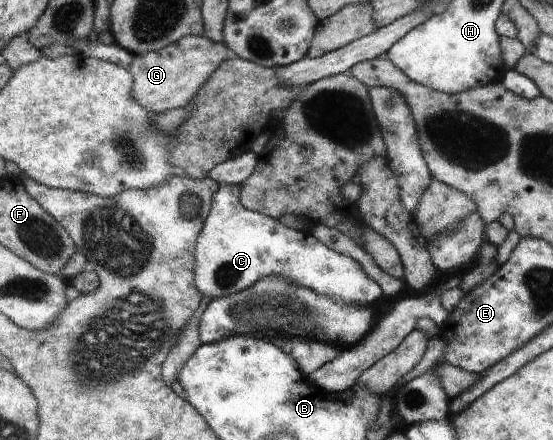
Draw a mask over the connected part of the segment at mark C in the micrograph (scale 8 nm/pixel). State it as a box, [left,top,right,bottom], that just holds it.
[199,186,382,305]

